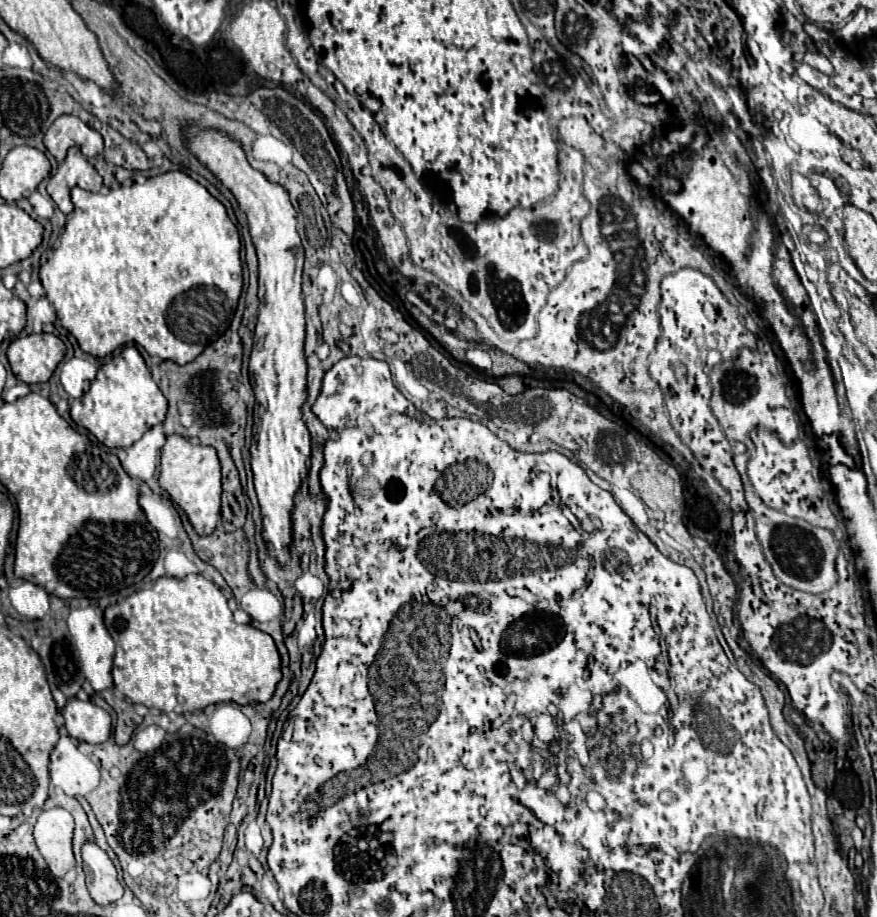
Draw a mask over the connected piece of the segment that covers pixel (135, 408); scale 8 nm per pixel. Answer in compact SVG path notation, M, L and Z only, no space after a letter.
M125 346L117 358L103 364L89 392L71 404L73 422L87 428L107 448L131 446L149 428L163 424L165 416L167 400L151 378L151 372L135 346Z

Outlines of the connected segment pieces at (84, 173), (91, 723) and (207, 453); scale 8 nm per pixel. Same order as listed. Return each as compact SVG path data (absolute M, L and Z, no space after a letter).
M71 148L67 152L65 162L59 164L59 170L55 176L51 176L49 184L47 184L47 192L49 196L55 200L55 204L59 206L59 210L63 214L69 214L73 210L69 192L71 188L83 188L89 192L99 192L103 186L101 176L97 174L97 170L79 154L79 148Z
M77 698L67 700L63 708L65 728L69 736L87 744L101 744L111 734L111 716L93 702L81 702Z
M177 434L167 436L165 446L161 448L161 470L159 486L169 498L187 514L191 526L199 536L209 536L219 522L221 512L221 466L211 446L193 446L187 438Z

